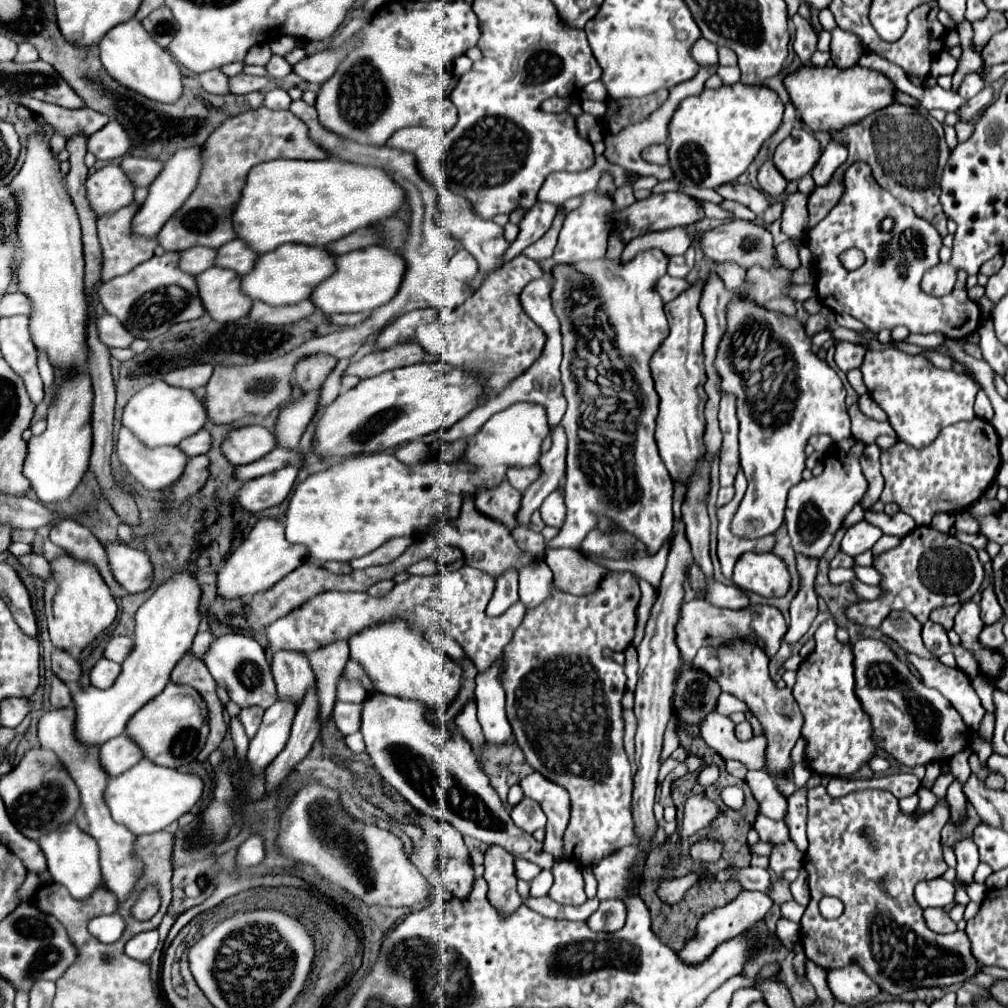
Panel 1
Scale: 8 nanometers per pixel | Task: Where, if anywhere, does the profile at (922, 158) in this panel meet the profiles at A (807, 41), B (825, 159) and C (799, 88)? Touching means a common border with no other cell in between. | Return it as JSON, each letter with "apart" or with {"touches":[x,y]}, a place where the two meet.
{"A":"apart","B":{"touches":[844,145]},"C":{"touches":[863,118]}}

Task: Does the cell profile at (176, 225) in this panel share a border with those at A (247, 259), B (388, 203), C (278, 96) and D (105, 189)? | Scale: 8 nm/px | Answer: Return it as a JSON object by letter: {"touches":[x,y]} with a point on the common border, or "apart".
{"A":{"touches":[226,242]},"B":{"touches":[258,164]},"C":{"touches":[274,109]},"D":"apart"}

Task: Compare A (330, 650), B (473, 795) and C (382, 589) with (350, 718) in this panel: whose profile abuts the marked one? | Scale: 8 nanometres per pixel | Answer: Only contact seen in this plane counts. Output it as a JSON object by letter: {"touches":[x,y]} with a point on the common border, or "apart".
{"A":{"touches":[333,707]},"B":{"touches":[361,717]},"C":"apart"}

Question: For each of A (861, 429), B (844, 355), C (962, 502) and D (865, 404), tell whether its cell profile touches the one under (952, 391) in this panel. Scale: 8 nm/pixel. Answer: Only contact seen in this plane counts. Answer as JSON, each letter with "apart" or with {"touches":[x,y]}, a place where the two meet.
{"A":{"touches":[892,427]},"B":{"touches":[863,358]},"C":{"touches":[936,436]},"D":{"touches":[878,405]}}

